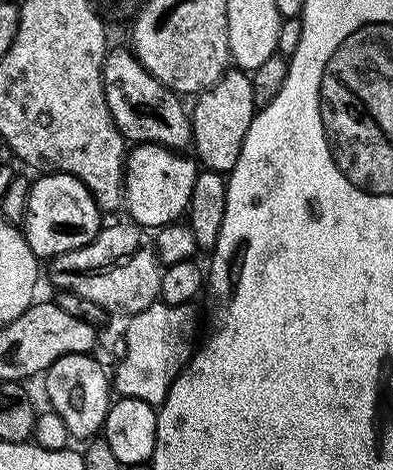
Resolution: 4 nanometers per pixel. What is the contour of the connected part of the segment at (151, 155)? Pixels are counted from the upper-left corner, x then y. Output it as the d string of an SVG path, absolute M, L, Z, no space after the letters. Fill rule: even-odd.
M134 144L125 158L125 204L128 220L144 230L156 231L186 216L191 199L191 187L199 165L192 156L162 145Z

